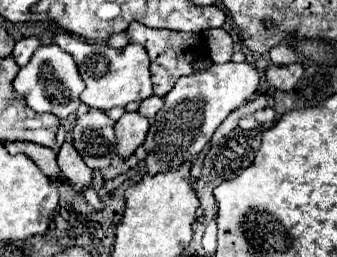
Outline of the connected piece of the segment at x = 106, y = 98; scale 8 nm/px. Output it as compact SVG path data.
M66 34L66 36L54 36L56 44L74 56L80 76L86 82L86 90L82 92L80 100L98 110L110 110L114 106L126 106L128 102L140 102L148 96L152 96L152 82L150 82L150 60L148 52L140 44L128 44L122 50L110 48L106 44L88 44L82 42L78 36Z

